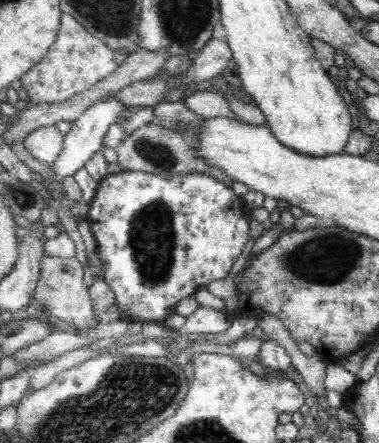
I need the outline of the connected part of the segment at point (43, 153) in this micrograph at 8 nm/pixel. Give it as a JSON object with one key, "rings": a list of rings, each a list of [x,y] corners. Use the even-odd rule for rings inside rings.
{"rings":[[[48,125],[29,132],[23,143],[28,154],[44,164],[52,165],[62,152],[64,138],[56,125]]]}

